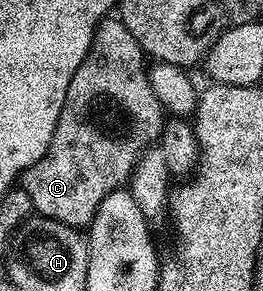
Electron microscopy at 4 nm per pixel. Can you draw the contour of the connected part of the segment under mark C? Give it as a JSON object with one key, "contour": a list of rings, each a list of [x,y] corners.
{"contour":[[[118,16],[104,18],[95,30],[93,44],[81,68],[77,68],[73,80],[69,80],[69,92],[45,156],[21,176],[21,189],[29,192],[32,211],[40,218],[57,220],[66,226],[90,227],[101,202],[114,190],[122,190],[130,183],[139,157],[160,141],[164,125],[165,111],[153,90],[149,59],[141,44],[137,44],[133,32],[125,28]]]}

